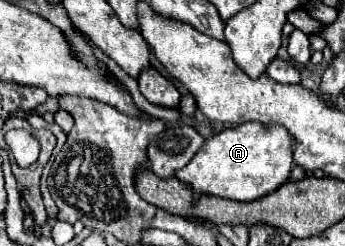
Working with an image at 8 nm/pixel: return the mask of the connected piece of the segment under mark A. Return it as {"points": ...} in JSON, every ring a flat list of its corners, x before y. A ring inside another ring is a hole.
{"points":[[261,122,227,128,203,142,193,160,175,176,193,186,195,194,213,194,229,200,257,200,289,180,293,168,293,142,283,126,263,126]]}

